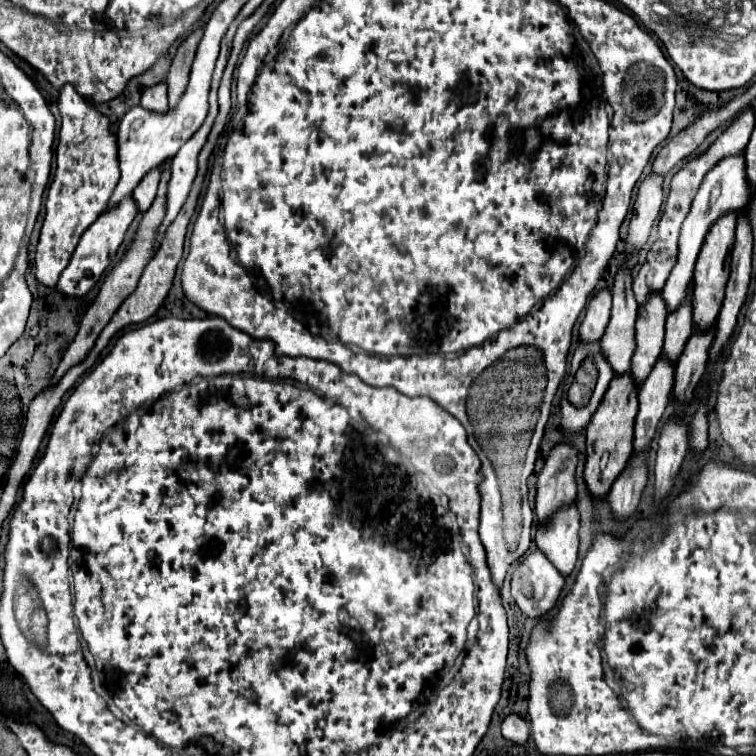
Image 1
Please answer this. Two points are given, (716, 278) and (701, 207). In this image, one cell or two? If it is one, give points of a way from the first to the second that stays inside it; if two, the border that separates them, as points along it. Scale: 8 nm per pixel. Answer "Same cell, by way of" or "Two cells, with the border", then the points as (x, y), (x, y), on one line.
Two cells, with the border (695, 270), (703, 241), (706, 240), (706, 234), (710, 232), (710, 228), (714, 226), (715, 221), (718, 221), (719, 217), (723, 216)

